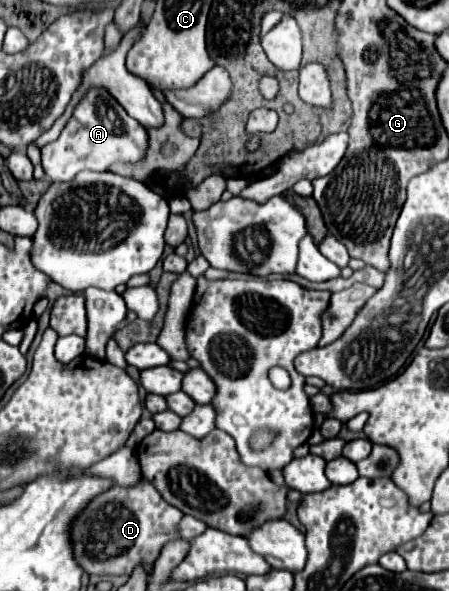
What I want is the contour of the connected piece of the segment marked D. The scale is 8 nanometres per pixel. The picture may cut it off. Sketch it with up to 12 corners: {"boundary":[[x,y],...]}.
{"boundary":[[144,479],[74,523],[90,575],[150,573],[182,511]]}

